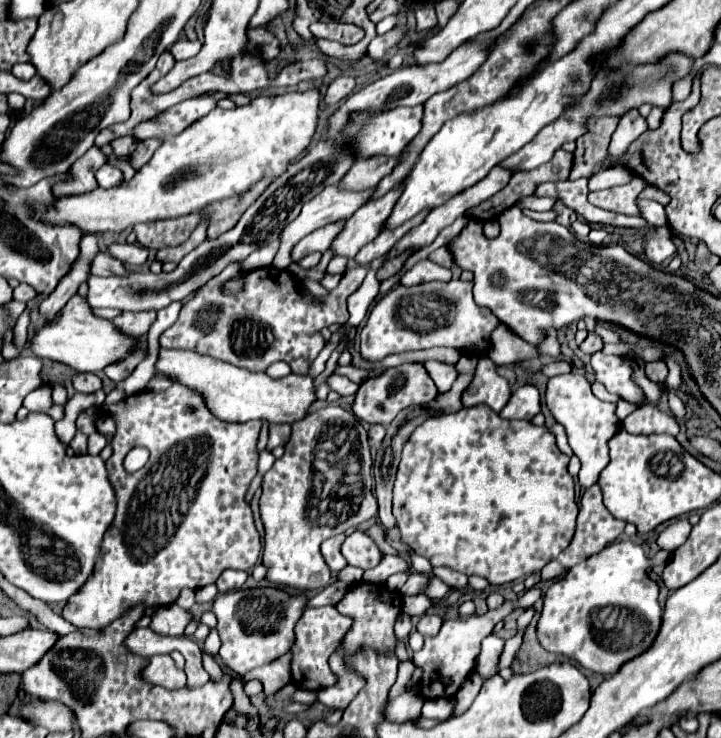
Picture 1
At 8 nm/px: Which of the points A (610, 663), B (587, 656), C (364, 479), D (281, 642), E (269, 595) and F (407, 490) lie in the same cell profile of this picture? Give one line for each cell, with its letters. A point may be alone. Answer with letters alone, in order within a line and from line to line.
A B
C
D E
F

